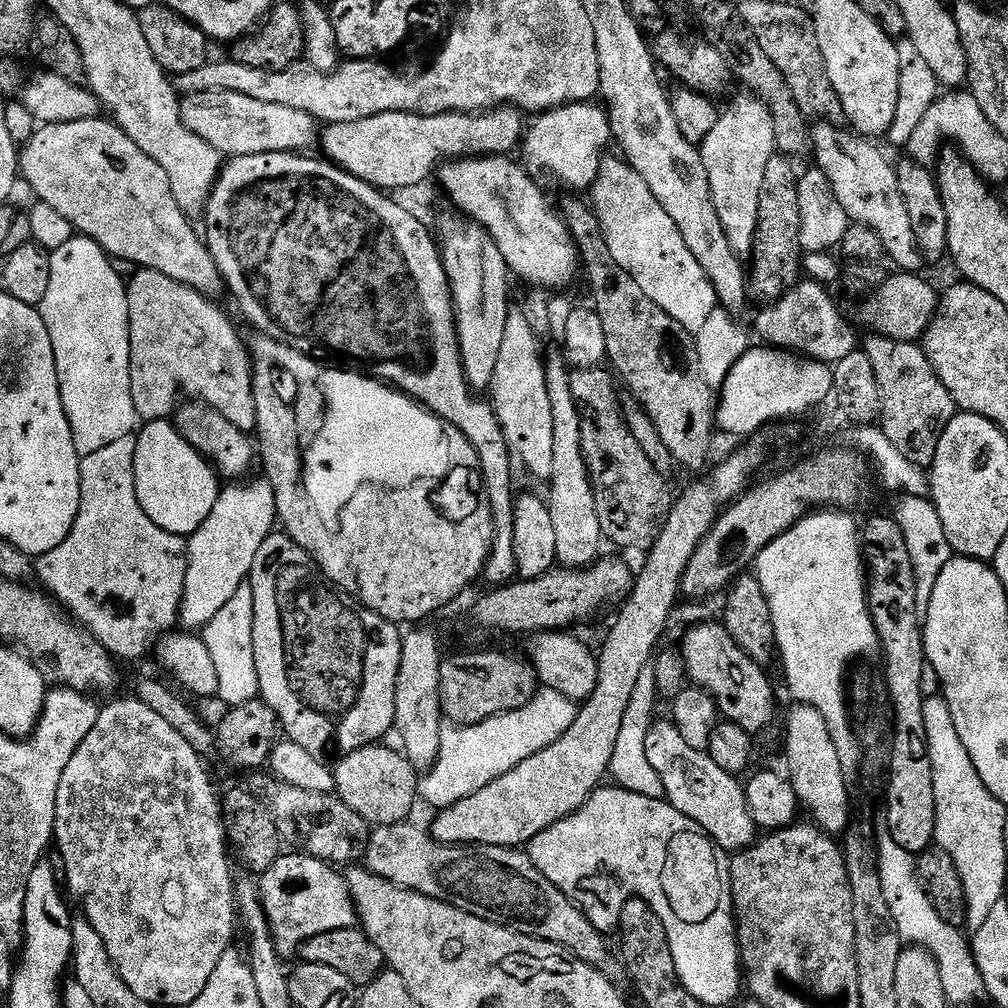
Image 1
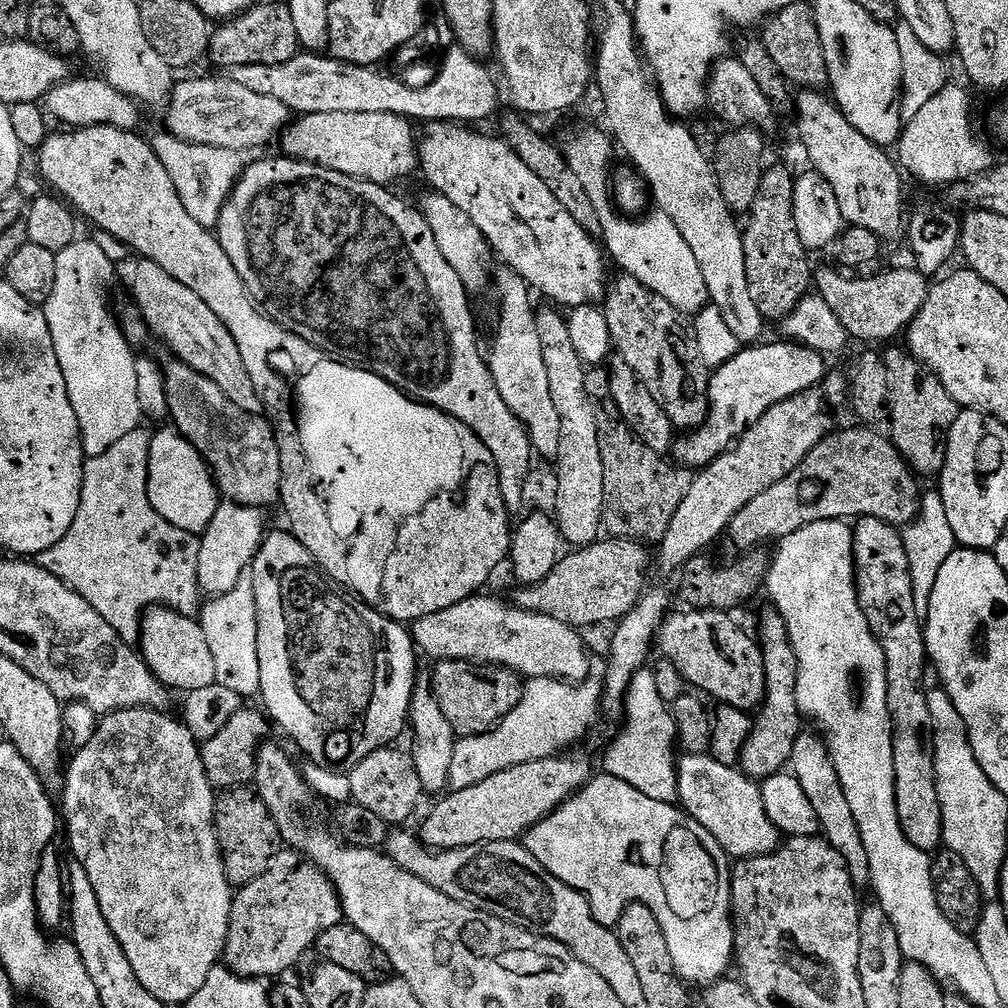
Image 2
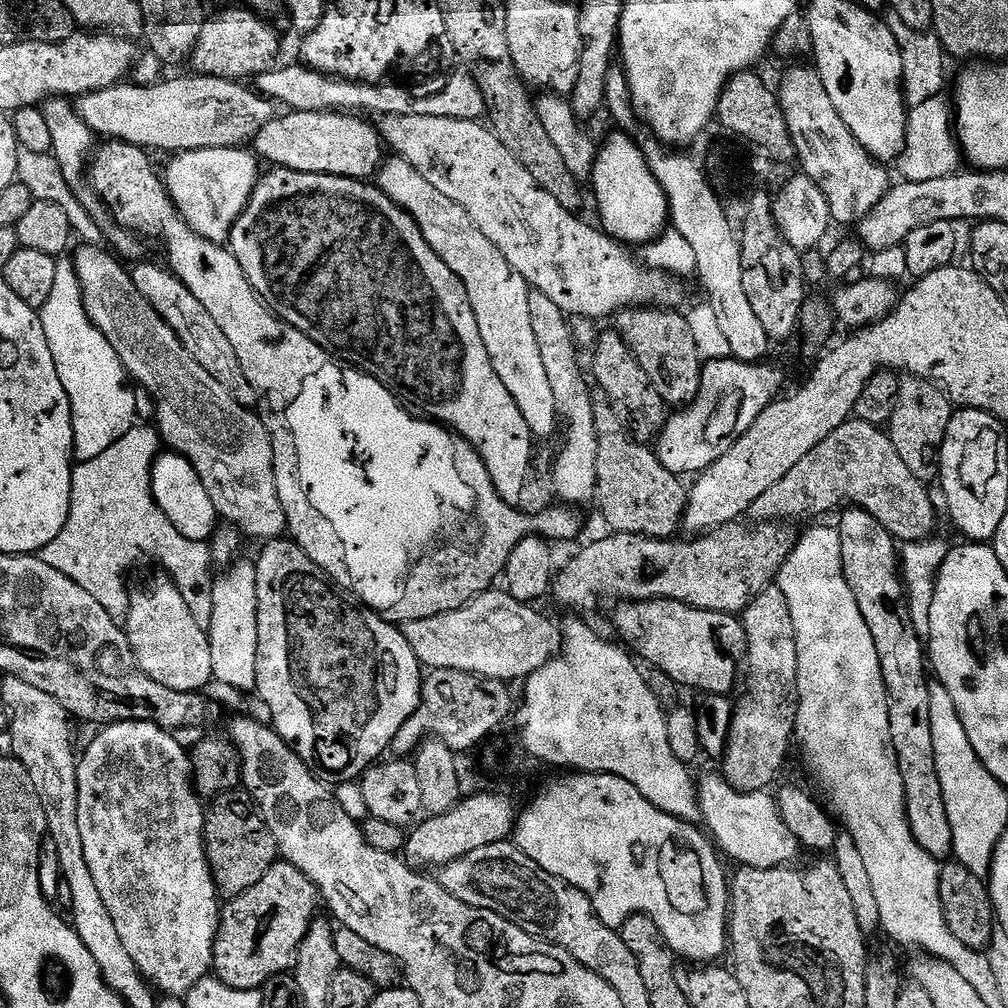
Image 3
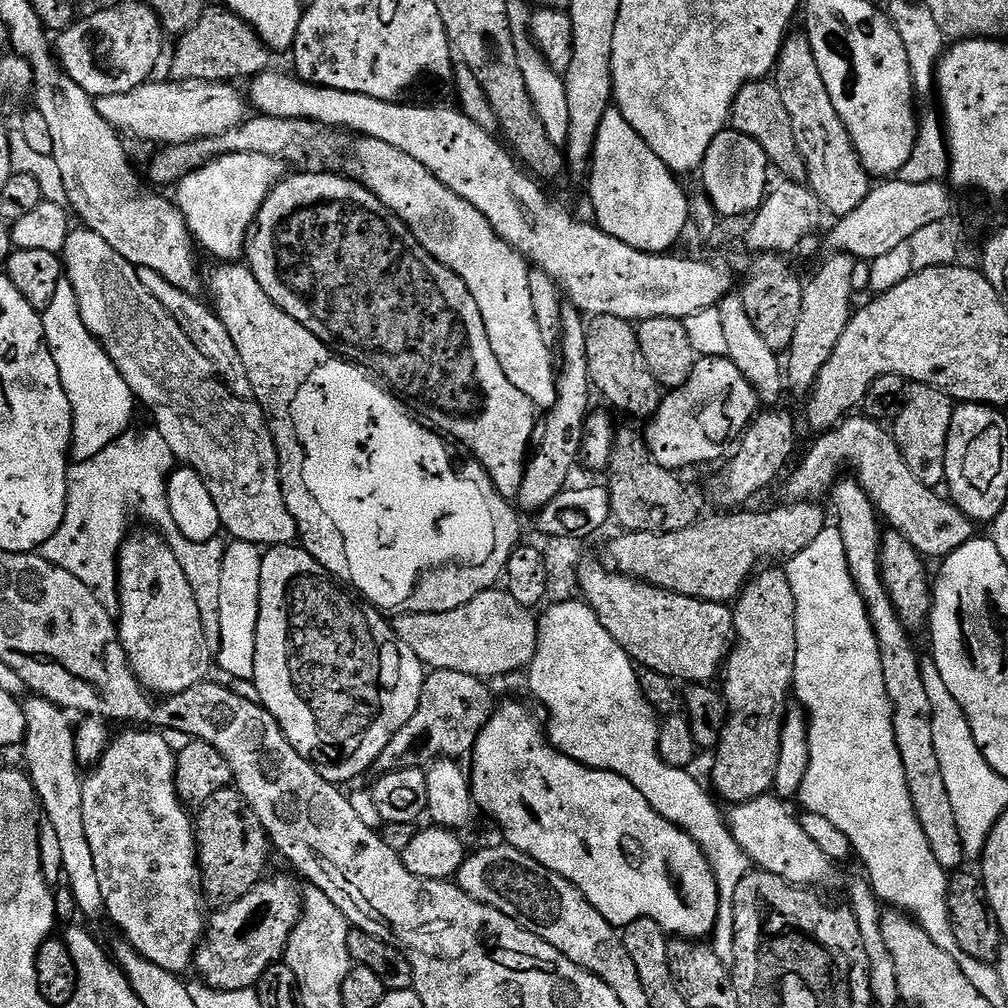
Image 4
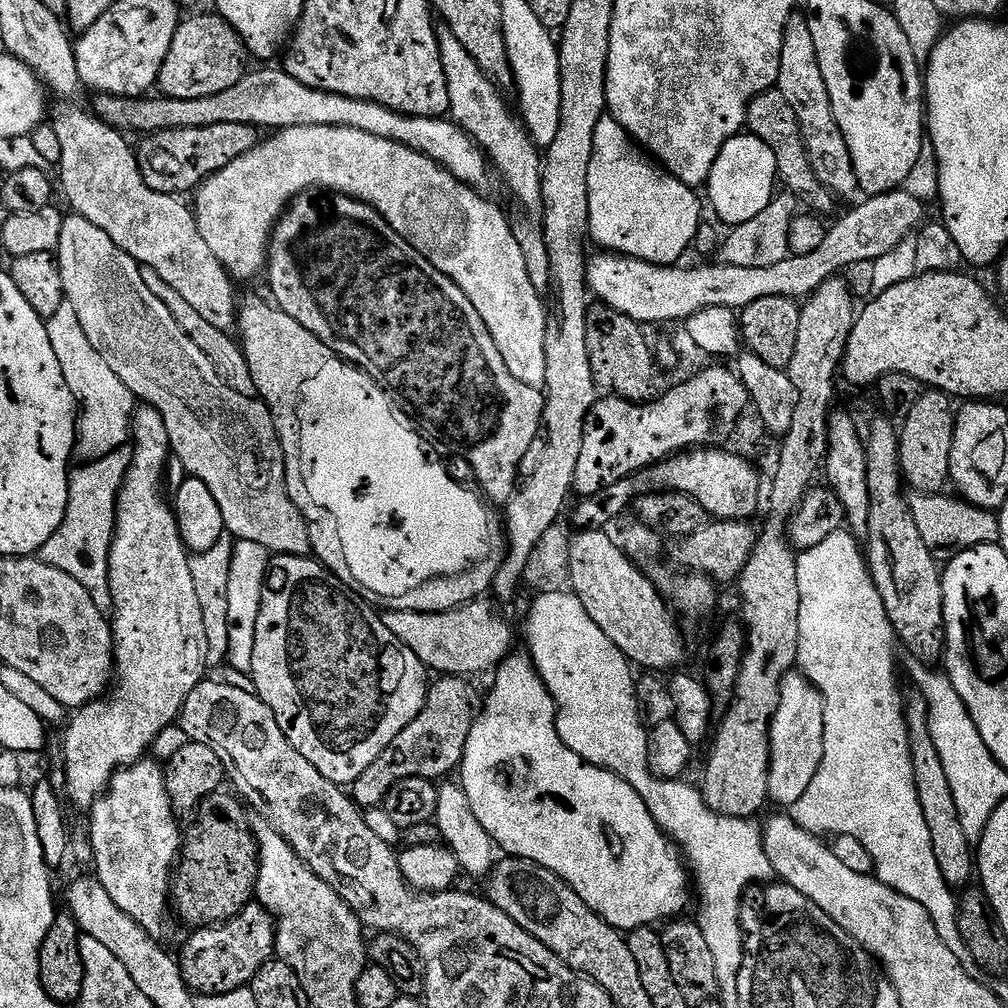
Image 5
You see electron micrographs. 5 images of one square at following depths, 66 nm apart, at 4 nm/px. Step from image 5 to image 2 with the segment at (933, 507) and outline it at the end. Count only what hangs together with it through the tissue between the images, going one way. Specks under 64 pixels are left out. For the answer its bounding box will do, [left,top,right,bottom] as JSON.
[726,426,918,554]

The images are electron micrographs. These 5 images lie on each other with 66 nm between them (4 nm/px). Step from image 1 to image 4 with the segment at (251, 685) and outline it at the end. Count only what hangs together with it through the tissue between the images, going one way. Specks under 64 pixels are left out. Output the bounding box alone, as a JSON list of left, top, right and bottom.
[214,540,264,682]

